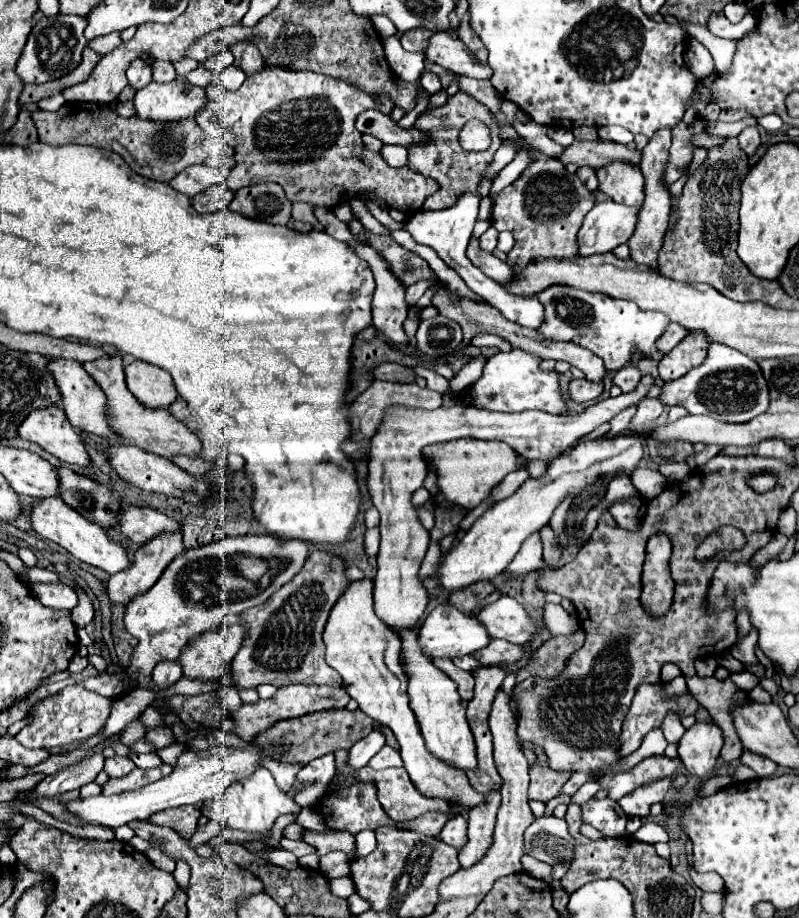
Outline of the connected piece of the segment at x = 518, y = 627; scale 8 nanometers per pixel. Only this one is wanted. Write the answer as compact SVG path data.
M502 595L498 601L482 607L476 613L476 619L484 625L490 637L506 639L516 645L532 641L532 633L536 629L524 607L508 595Z

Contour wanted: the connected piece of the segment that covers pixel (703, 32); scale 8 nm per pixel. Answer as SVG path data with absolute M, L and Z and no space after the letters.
M682 23L684 29L688 29L688 33L698 39L702 45L706 45L716 61L716 71L720 75L726 75L732 67L732 57L734 57L734 51L736 51L736 43L734 39L720 39L716 35L712 35L708 29L702 29L702 27L692 27L692 25L686 25Z

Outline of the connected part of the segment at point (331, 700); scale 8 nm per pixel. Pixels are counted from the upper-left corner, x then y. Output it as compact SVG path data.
M288 685L280 687L278 693L270 699L260 699L258 703L252 705L242 705L238 711L228 711L232 717L236 717L236 735L242 737L244 741L252 741L260 731L266 731L274 723L282 719L292 719L292 717L302 717L306 713L322 711L322 709L336 709L336 707L346 707L350 701L350 695L344 691L344 687L308 687L308 685Z

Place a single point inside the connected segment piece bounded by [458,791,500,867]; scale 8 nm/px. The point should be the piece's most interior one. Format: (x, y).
(481, 822)

